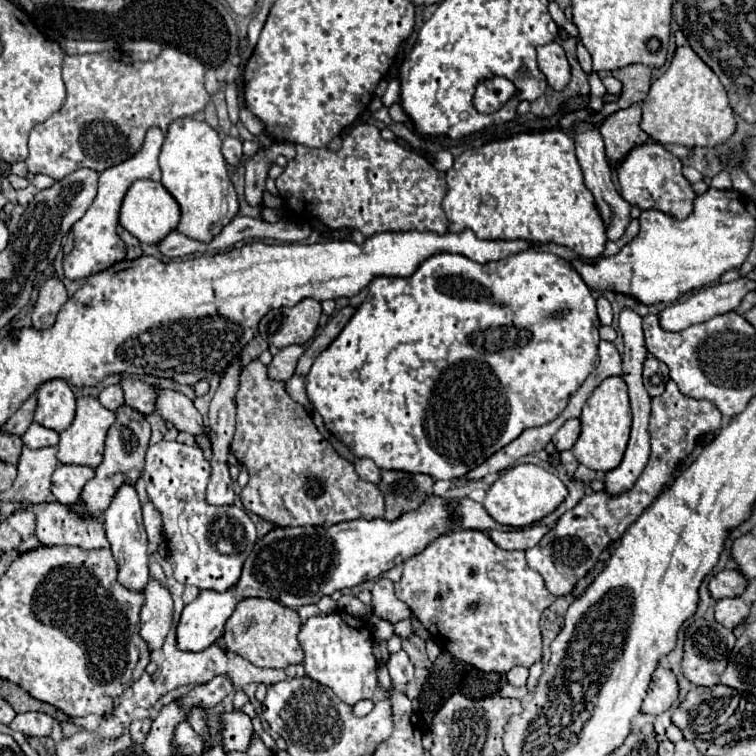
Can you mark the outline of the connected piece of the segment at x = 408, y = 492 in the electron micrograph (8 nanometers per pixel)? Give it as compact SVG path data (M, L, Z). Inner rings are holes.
M383 471L383 481L377 485L385 493L387 521L419 509L419 505L433 495L433 479L429 475L413 475L403 471Z

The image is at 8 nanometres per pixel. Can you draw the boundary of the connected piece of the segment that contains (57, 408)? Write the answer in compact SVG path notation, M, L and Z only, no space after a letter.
M51 379L37 389L37 409L35 423L53 429L57 433L65 431L75 417L75 395L67 381Z

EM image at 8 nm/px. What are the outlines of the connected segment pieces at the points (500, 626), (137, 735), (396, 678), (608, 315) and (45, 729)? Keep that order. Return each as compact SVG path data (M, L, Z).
M453 529L429 543L421 553L413 555L403 565L403 577L395 583L395 595L409 605L413 615L431 633L431 639L457 659L489 673L507 673L515 665L531 667L541 659L541 613L555 601L547 593L543 577L535 573L527 561L525 551L505 551L493 543L485 531Z
M147 717L147 719L135 719L133 723L131 723L131 739L135 741L135 743L143 743L145 741L145 737L147 737L147 733L149 733L149 729L151 729L151 719Z
M405 651L391 653L391 657L387 661L387 669L389 669L389 675L391 675L395 685L397 683L409 683L413 679L413 663L409 661Z
M605 297L597 299L597 315L599 315L599 321L603 325L611 325L611 321L613 321L613 309L611 309L611 303Z
M19 713L9 727L25 737L49 737L53 731L53 719L45 713Z

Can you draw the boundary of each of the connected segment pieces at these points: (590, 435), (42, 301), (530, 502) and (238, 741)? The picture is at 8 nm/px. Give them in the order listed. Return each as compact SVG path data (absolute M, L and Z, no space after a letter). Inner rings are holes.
M607 377L589 397L589 401L583 407L581 415L581 435L577 443L573 445L571 453L575 459L595 471L611 471L617 469L623 453L627 449L631 433L631 409L629 409L629 397L627 397L627 385L621 377Z
M47 277L39 289L39 297L33 307L33 323L43 327L35 327L35 329L51 327L65 301L67 301L67 291L63 281L57 277Z
M515 465L511 469L505 469L499 475L499 479L491 485L483 501L483 507L501 525L527 527L537 523L551 511L555 511L565 497L567 497L567 487L553 473L545 471L539 465Z
M231 711L231 713L221 713L219 721L223 725L221 731L221 747L223 751L243 751L247 749L253 733L251 719L241 713L241 711Z

